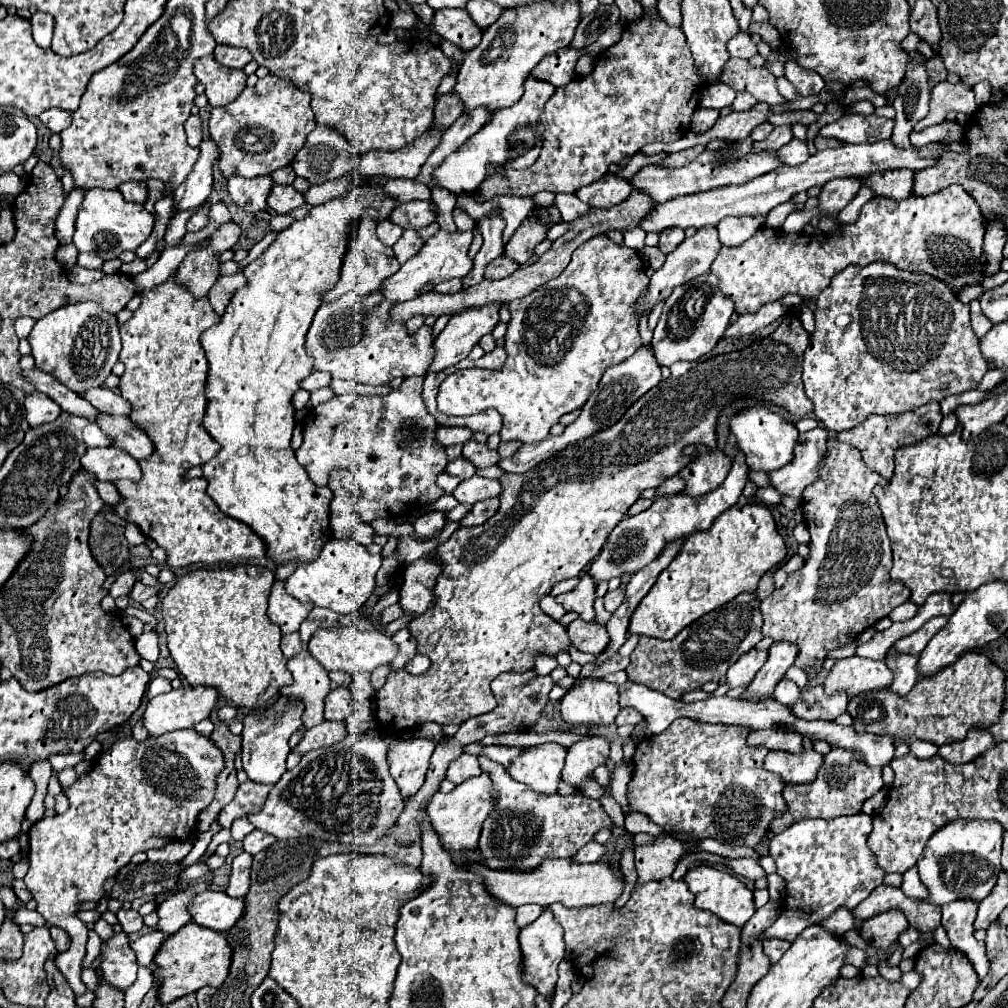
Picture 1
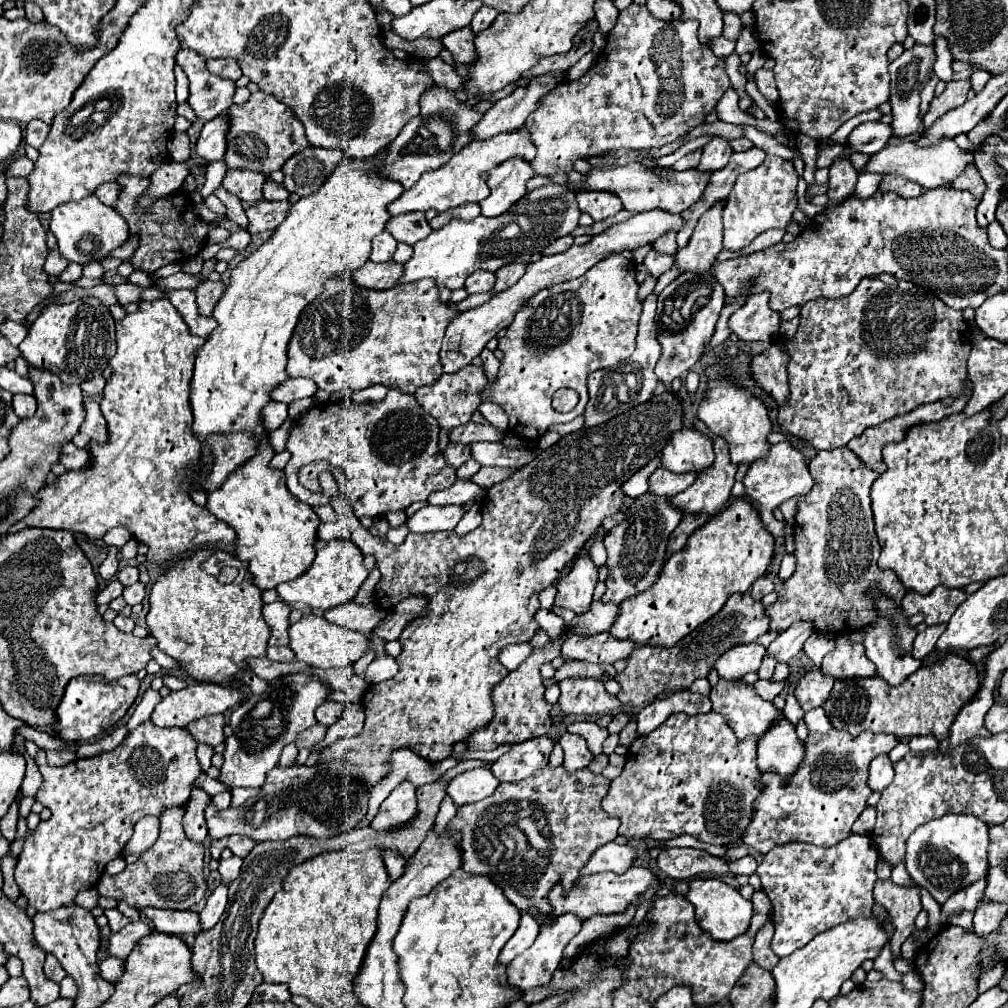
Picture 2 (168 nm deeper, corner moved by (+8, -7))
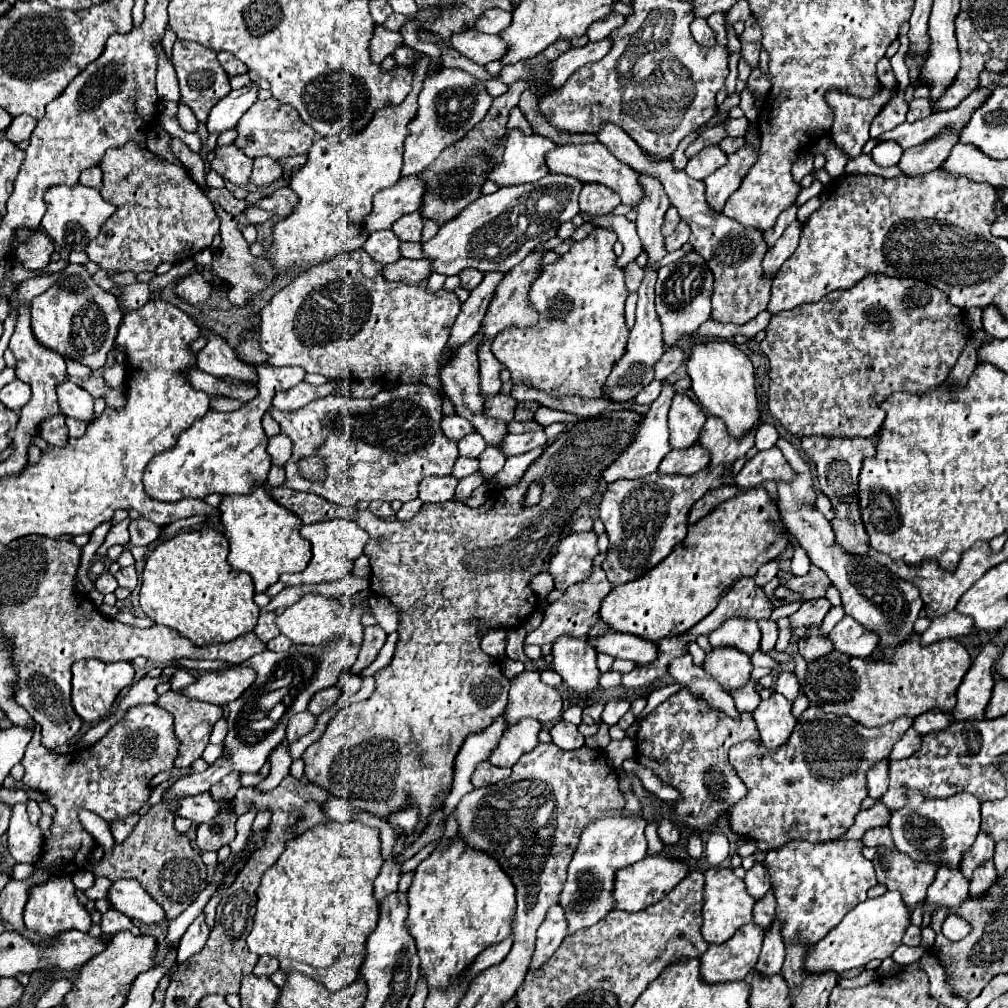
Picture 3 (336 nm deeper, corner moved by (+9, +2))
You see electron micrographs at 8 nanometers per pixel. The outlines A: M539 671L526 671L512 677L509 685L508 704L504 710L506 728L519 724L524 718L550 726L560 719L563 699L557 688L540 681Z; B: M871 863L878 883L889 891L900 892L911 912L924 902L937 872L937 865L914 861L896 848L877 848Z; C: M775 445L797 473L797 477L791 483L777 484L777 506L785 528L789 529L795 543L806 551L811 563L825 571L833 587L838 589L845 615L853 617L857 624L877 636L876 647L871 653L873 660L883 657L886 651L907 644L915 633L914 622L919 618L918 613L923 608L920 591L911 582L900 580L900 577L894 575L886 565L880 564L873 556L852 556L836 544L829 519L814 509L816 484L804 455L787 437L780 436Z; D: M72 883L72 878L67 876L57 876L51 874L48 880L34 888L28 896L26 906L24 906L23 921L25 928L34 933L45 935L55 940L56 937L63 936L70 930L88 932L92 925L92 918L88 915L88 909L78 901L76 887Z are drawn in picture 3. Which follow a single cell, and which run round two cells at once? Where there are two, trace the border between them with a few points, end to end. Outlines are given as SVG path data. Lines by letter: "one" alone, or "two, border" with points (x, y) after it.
A: one
B: one
C: one
D: one

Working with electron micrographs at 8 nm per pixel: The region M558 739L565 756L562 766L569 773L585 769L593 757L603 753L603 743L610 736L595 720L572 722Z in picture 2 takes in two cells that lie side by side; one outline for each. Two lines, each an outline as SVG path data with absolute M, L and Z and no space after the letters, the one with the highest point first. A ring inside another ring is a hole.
M594 719L583 722L572 722L572 724L567 726L566 730L566 732L585 738L589 750L594 756L603 753L603 743L605 743L605 739L610 736L609 732L605 728L600 728Z
M565 732L558 739L565 754L562 766L567 772L573 773L576 770L585 769L593 761L594 755L590 752L585 738Z

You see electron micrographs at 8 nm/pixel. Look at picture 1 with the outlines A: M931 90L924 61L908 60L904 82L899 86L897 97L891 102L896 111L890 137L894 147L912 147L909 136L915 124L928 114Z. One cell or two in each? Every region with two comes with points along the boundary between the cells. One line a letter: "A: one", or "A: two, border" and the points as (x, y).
A: one

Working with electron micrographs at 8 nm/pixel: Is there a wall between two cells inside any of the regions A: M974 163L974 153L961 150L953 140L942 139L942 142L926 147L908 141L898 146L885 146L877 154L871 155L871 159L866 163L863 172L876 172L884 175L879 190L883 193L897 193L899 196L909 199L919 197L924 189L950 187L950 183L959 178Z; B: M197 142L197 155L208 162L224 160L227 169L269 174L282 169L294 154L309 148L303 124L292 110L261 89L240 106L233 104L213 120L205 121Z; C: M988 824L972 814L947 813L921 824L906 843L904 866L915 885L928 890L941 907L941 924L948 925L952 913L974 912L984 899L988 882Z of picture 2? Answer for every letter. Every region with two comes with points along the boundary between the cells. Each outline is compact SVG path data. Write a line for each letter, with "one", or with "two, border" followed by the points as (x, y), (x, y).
A: two, border (884, 176), (903, 176), (915, 181), (923, 189)
B: two, border (228, 111), (229, 125), (226, 135), (224, 159)
C: two, border (985, 877), (983, 876), (972, 884), (959, 889), (941, 904)

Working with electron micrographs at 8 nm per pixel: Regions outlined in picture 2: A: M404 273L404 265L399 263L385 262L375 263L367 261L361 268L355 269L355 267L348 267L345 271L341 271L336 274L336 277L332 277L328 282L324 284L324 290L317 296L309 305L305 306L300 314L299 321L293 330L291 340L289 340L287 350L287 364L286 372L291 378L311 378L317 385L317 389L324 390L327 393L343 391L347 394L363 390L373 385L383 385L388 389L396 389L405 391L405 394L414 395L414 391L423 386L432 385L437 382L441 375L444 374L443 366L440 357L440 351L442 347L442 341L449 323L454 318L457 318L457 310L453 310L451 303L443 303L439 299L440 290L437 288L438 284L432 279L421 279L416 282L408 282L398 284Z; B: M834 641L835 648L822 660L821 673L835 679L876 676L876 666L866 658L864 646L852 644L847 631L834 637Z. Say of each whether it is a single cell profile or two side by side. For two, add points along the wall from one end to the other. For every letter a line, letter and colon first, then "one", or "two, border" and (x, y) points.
A: two, border (356, 269), (353, 272), (353, 280), (363, 287), (388, 289), (398, 284)
B: one

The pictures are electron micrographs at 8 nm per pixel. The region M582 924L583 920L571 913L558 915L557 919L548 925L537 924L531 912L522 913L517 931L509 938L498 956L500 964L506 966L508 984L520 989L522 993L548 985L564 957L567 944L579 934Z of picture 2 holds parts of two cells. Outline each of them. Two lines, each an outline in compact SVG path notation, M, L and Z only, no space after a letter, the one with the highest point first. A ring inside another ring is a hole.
M531 912L522 913L519 927L502 948L498 961L507 966L515 957L528 950L539 935L540 925L532 918Z
M571 913L560 914L554 922L548 925L540 925L539 935L533 945L528 950L521 953L512 960L507 966L508 984L511 987L520 989L522 993L527 990L536 989L539 986L546 986L553 974L557 971L559 963L564 957L567 944L573 937L579 934L583 920Z

